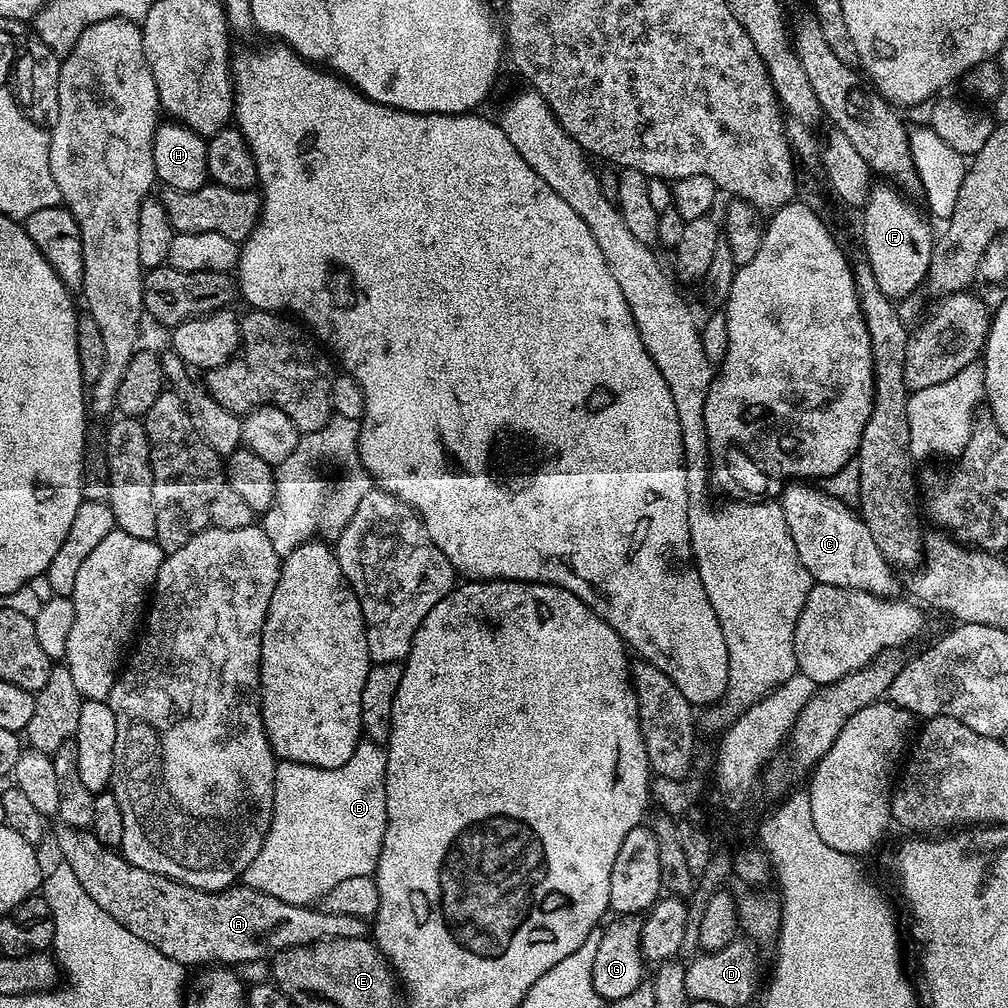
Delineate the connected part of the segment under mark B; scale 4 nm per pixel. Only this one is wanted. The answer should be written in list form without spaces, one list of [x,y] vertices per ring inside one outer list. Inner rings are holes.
[[[361,742],[354,750],[350,762],[346,762],[337,768],[319,768],[318,766],[310,766],[302,762],[290,762],[289,760],[279,761],[276,765],[276,773],[274,774],[274,810],[272,811],[270,830],[262,842],[262,850],[258,850],[258,858],[254,858],[254,862],[250,862],[250,866],[244,871],[242,877],[243,883],[254,890],[262,890],[274,898],[282,898],[282,902],[312,906],[317,902],[323,901],[324,897],[330,894],[330,890],[334,890],[334,886],[338,886],[338,882],[346,882],[346,878],[372,876],[378,866],[378,858],[384,845],[384,835],[386,834],[386,826],[388,825],[388,815],[386,814],[387,765],[387,751],[381,745],[371,742]]]

